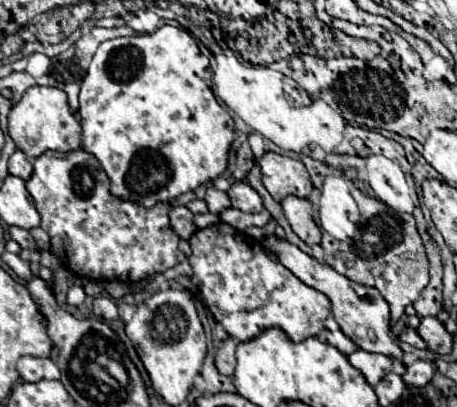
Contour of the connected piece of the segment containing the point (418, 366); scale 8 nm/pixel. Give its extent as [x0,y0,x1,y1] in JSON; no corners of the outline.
[403,359,435,387]

